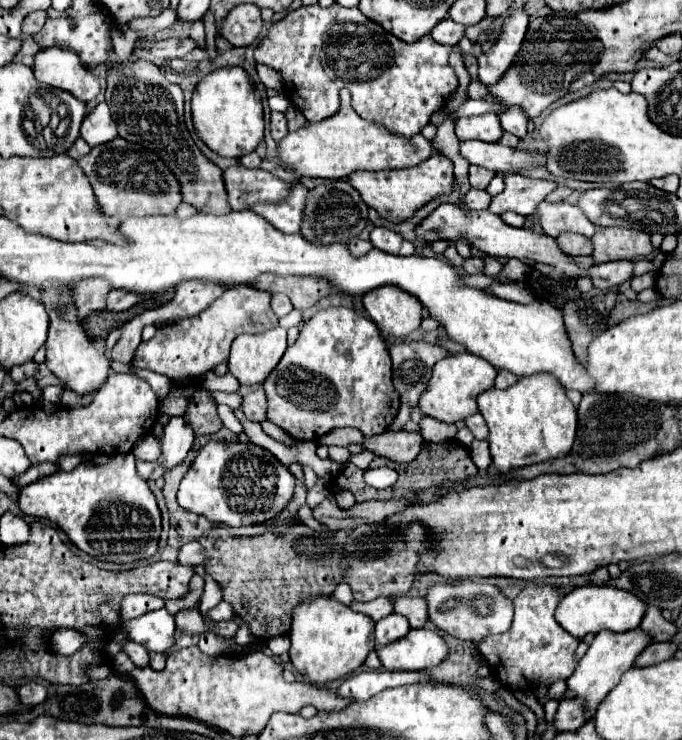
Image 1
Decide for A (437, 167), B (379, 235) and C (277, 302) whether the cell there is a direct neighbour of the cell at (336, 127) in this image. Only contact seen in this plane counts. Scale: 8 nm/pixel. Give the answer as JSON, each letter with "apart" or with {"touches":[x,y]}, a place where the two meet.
{"A":{"touches":[391,168]},"B":"apart","C":"apart"}

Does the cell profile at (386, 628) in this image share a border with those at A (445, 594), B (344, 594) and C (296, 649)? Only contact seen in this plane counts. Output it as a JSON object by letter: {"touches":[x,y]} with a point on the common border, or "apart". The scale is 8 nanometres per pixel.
{"A":"apart","B":"apart","C":{"touches":[374,635]}}

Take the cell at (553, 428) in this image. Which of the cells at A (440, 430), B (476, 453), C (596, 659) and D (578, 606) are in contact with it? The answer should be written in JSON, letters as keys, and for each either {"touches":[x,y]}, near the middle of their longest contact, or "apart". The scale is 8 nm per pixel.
{"A":"apart","B":{"touches":[489,453]},"C":"apart","D":"apart"}

